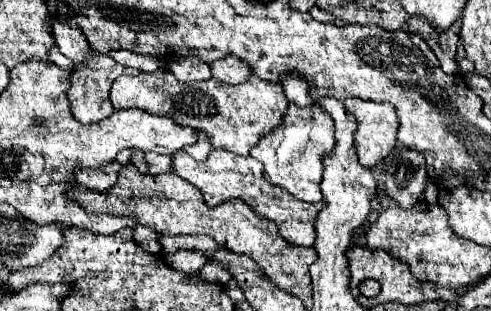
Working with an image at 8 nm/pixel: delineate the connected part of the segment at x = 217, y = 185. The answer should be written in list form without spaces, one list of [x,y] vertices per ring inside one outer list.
[[[212,150],[210,156],[206,158],[206,162],[196,162],[186,152],[176,152],[172,156],[172,166],[174,166],[174,172],[178,176],[188,180],[190,184],[194,184],[202,192],[208,206],[222,204],[224,200],[230,200],[230,198],[240,198],[254,212],[264,214],[266,218],[274,220],[278,226],[278,232],[284,240],[288,240],[292,244],[300,244],[300,246],[312,246],[316,242],[314,222],[316,222],[316,216],[320,212],[322,202],[308,204],[308,202],[294,198],[284,188],[272,186],[268,180],[264,180],[262,164],[258,160],[254,160],[252,156],[240,158],[240,156],[232,156],[230,152],[214,152]]]

